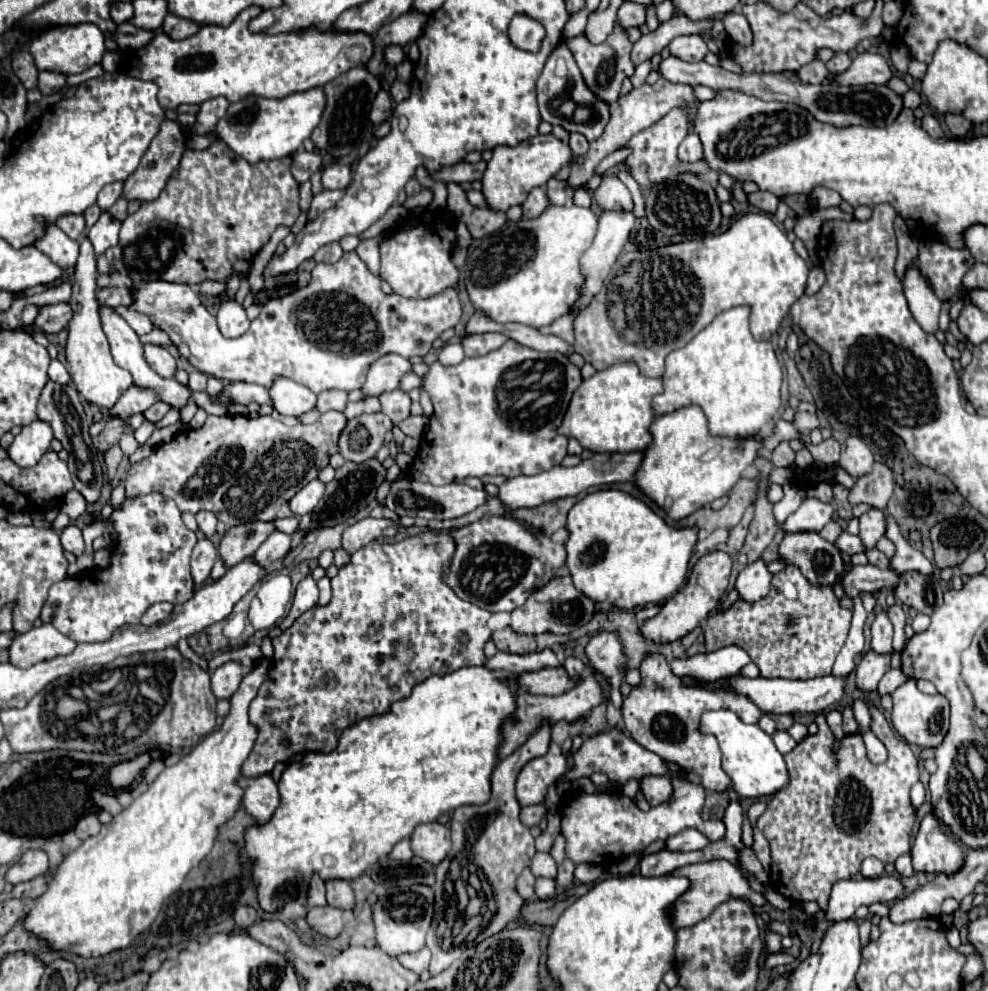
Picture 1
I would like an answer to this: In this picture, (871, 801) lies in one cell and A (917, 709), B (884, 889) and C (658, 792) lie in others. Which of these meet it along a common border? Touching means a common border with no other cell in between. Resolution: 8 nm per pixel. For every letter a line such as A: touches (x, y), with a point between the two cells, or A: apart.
A: touches (898, 733)
B: touches (833, 885)
C: apart

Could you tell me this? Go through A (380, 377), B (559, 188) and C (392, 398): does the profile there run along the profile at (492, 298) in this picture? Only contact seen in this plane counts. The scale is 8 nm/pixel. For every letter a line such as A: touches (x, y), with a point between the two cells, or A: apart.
A: apart
B: touches (561, 205)
C: apart

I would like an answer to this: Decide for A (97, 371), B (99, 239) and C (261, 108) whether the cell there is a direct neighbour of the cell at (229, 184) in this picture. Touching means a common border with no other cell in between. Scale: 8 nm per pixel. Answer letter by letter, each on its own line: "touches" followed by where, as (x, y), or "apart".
A: touches (96, 266)
B: touches (113, 245)
C: touches (247, 159)

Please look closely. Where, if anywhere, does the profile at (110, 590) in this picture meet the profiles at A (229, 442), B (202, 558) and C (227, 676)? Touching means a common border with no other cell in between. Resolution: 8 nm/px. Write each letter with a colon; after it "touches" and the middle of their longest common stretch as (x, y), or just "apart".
A: touches (161, 494)
B: touches (190, 565)
C: apart

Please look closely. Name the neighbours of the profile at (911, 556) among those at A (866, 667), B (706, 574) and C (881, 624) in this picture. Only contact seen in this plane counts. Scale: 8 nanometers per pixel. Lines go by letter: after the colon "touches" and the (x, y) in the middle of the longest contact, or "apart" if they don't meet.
A: apart
B: apart
C: apart

